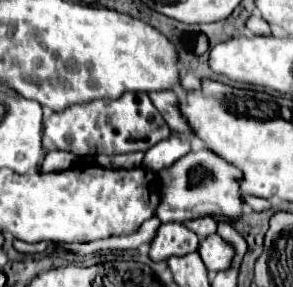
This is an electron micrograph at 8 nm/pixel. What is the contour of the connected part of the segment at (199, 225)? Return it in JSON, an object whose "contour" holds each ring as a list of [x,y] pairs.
{"contour":[[[202,216],[202,218],[194,218],[194,220],[186,220],[184,222],[186,228],[190,228],[192,232],[196,232],[200,238],[206,238],[210,234],[216,232],[216,220],[212,216]]]}

